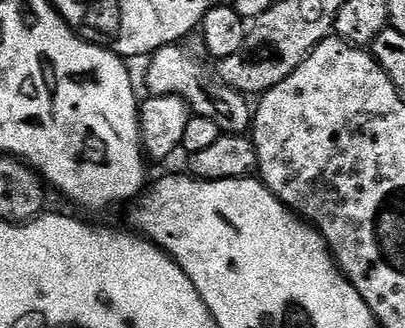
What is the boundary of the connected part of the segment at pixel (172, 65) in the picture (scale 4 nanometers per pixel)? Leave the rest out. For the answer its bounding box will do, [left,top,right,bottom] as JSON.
[146,44,252,134]

